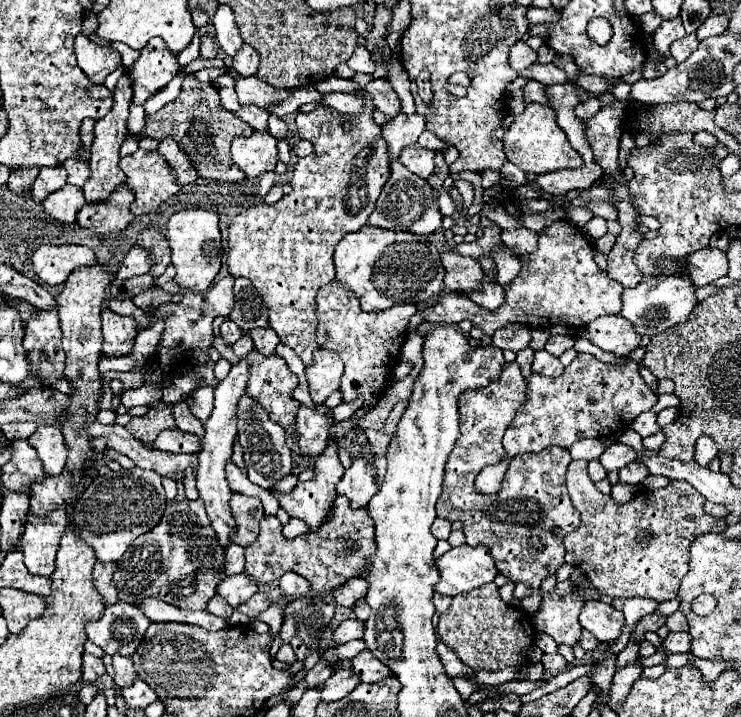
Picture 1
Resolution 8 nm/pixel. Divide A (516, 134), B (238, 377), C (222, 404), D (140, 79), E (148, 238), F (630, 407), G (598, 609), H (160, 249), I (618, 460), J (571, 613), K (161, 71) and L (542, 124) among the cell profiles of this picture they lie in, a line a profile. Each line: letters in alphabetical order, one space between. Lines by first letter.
A L
B C
D K
E H
F
G
I
J

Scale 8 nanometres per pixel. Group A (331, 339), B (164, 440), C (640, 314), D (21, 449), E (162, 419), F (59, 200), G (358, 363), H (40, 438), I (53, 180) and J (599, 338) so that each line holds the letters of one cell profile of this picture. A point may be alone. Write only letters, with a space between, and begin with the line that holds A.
A G
B
C
D
E
F
H
I
J

